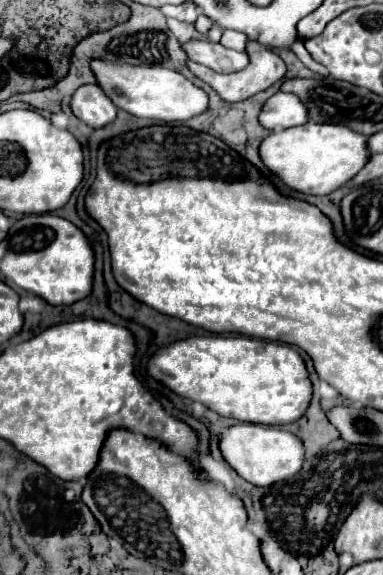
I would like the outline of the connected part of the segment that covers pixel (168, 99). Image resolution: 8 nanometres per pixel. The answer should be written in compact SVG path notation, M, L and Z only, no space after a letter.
M92 59L90 69L96 77L98 87L108 95L108 99L118 107L136 117L156 119L162 123L186 121L200 113L204 113L208 105L208 95L188 81L184 75L152 65L152 67L138 67L128 63L112 63L104 59Z

